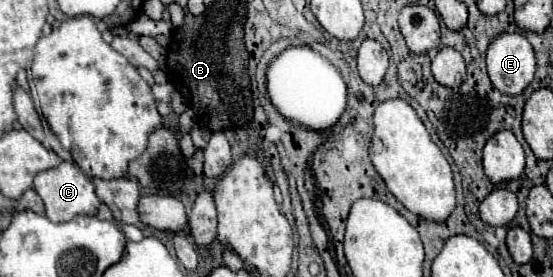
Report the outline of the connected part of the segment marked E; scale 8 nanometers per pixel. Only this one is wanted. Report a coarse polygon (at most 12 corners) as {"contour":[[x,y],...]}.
{"contour":[[524,33],[488,45],[488,75],[506,95],[534,79],[536,57]]}

